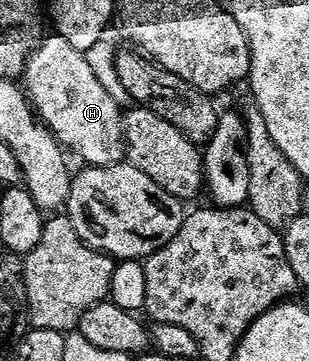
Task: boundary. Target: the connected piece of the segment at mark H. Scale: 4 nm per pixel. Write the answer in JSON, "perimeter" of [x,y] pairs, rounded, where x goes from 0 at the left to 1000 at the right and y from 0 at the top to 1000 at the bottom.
{"perimeter":[[[172,91],[162,94],[165,102],[136,105],[129,116],[123,116],[110,144],[97,152],[91,172],[81,180],[81,205],[74,211],[74,249],[107,299],[110,307],[120,310],[136,341],[146,343],[149,352],[168,363],[175,380],[184,382],[184,393],[197,399],[201,410],[214,421],[233,424],[239,418],[243,427],[252,429],[256,438],[265,440],[265,454],[285,457],[291,463],[356,463],[366,452],[395,449],[398,440],[398,296],[388,296],[379,288],[379,274],[362,263],[359,255],[350,252],[346,244],[327,233],[327,219],[314,208],[301,208],[301,186],[285,175],[282,166],[272,163],[265,144],[230,127],[197,97]]]}

